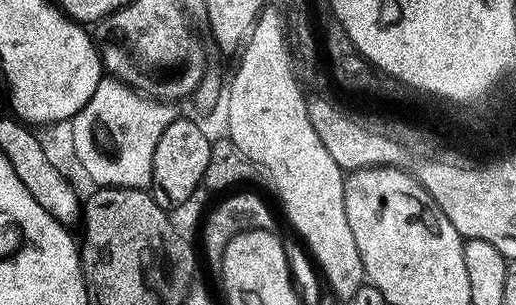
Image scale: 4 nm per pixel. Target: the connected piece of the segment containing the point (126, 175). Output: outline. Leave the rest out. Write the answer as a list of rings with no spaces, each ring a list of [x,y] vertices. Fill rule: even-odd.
[[[104,77],[98,82],[100,82],[98,87],[91,92],[88,105],[77,117],[70,120],[74,125],[74,131],[72,131],[74,137],[70,139],[76,145],[76,155],[92,174],[99,188],[149,190],[153,186],[156,145],[159,144],[168,125],[174,123],[178,118],[178,113],[173,109],[175,106],[145,97],[133,86],[113,77]],[[102,128],[106,131],[108,143],[112,149],[96,149],[96,139],[101,137]]]

